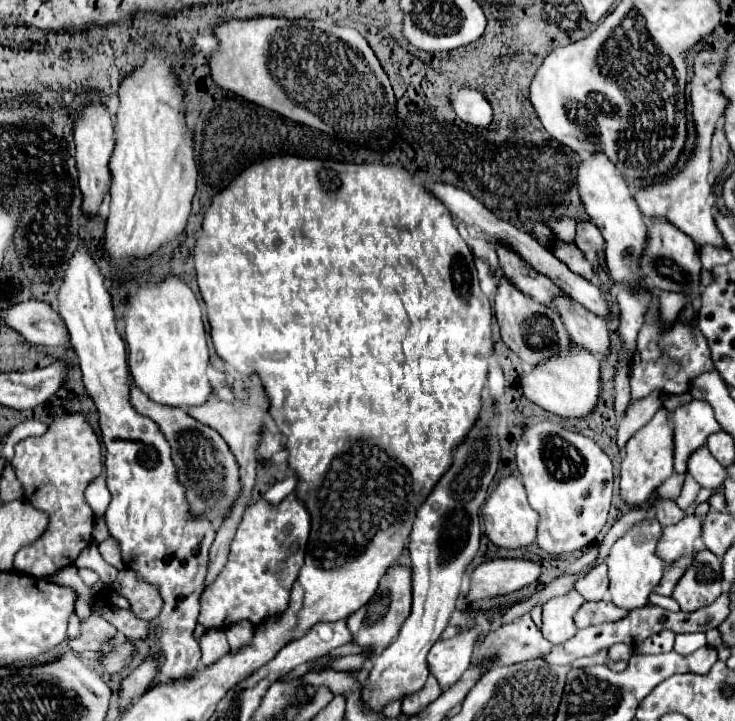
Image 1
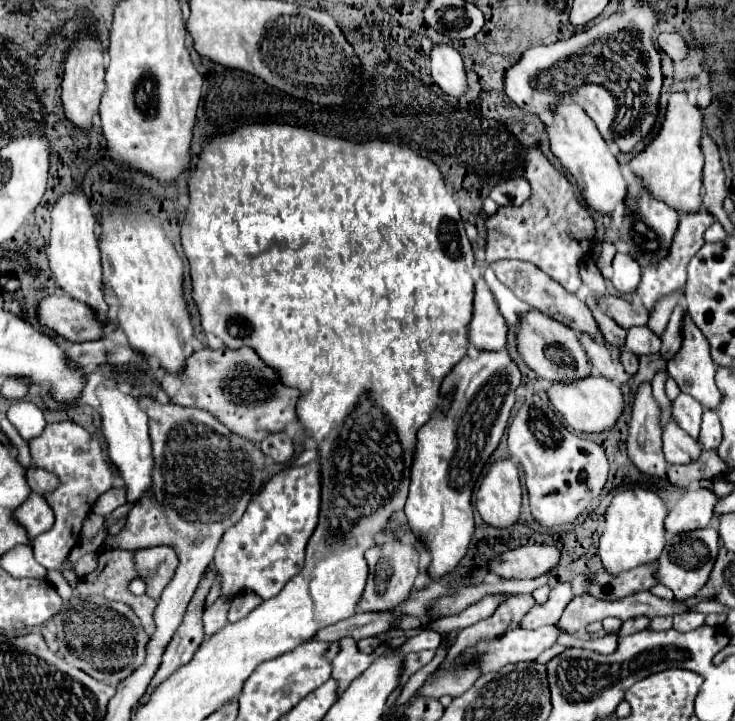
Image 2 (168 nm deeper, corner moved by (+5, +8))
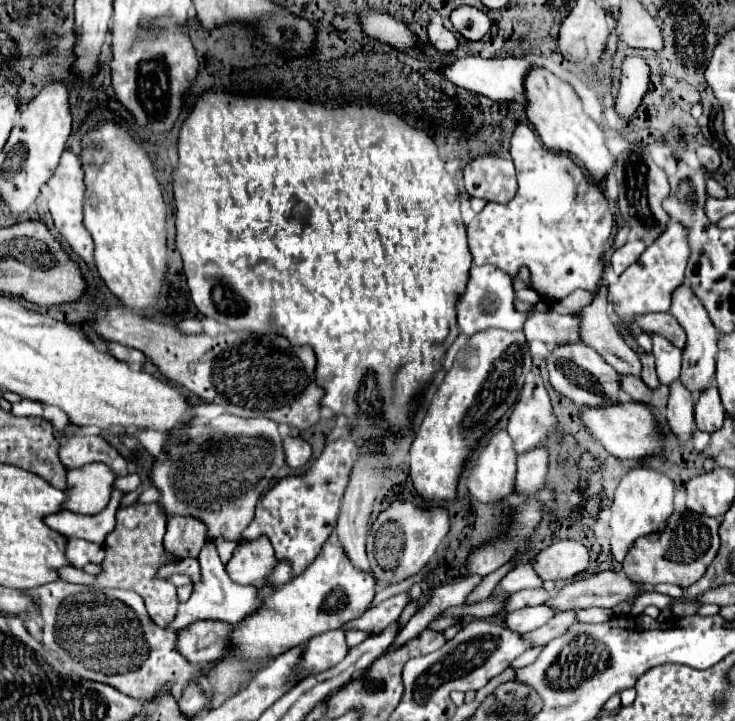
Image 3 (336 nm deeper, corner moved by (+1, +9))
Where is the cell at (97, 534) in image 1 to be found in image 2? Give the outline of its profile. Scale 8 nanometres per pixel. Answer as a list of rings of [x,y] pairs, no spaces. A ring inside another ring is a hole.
[[[112,487],[110,491],[106,491],[102,493],[100,497],[98,497],[98,501],[94,503],[94,507],[92,507],[92,511],[94,513],[98,513],[98,515],[102,515],[102,513],[112,513],[116,508],[120,505],[126,503],[126,490],[124,487]]]

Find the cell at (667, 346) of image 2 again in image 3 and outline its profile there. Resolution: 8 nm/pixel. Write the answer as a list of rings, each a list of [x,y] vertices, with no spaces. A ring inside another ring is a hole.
[[[652,334],[652,342],[654,342],[652,354],[656,358],[656,372],[658,372],[660,384],[670,384],[670,382],[678,380],[682,350],[672,346],[672,342],[668,342],[660,334]]]

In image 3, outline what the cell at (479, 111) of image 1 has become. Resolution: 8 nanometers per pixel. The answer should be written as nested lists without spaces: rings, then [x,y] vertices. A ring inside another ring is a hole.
[[[436,22],[428,24],[428,40],[440,54],[450,54],[458,46],[458,38],[442,24],[436,24]]]

